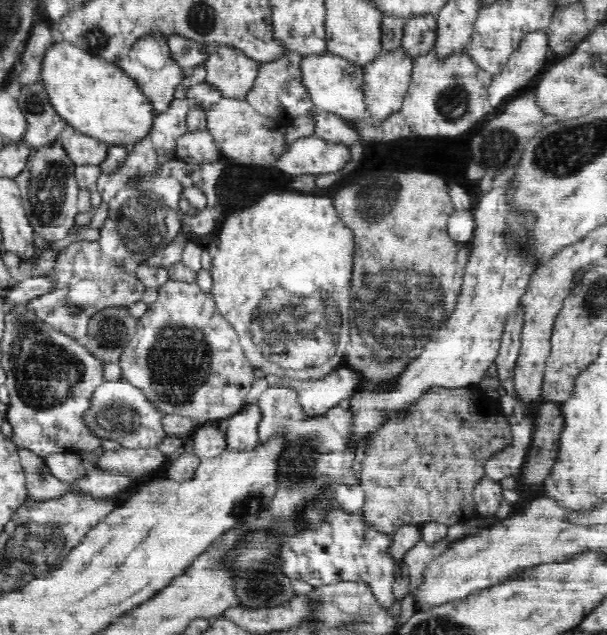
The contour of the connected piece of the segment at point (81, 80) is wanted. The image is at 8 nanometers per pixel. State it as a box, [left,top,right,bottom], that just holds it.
[40,40,155,146]

